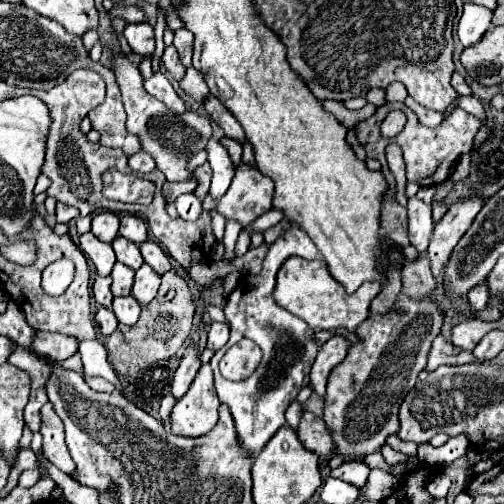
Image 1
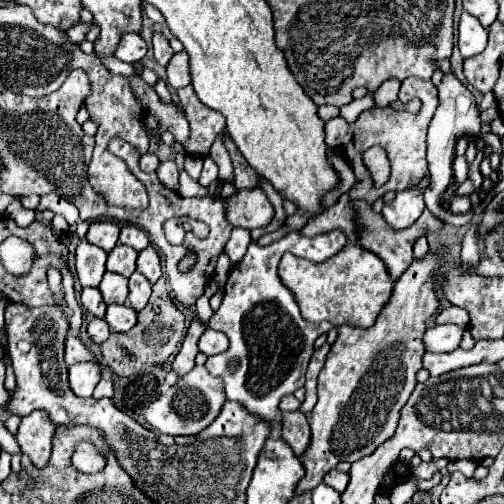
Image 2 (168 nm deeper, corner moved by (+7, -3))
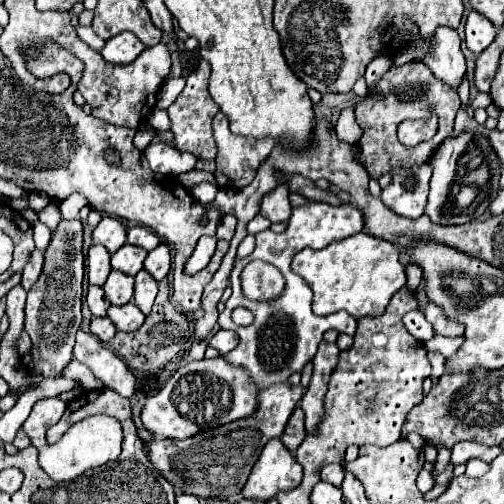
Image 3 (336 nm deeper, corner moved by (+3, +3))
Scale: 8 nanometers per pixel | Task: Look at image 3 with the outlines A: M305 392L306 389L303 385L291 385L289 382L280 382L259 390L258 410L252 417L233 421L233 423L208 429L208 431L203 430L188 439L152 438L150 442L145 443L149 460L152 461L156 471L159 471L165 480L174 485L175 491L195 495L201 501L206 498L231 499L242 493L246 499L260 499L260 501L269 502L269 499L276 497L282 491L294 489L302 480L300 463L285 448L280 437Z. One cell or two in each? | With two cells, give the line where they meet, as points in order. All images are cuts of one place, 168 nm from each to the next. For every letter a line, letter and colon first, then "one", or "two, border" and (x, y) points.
A: two, border (279, 438), (272, 438), (261, 449), (240, 490), (241, 492)

